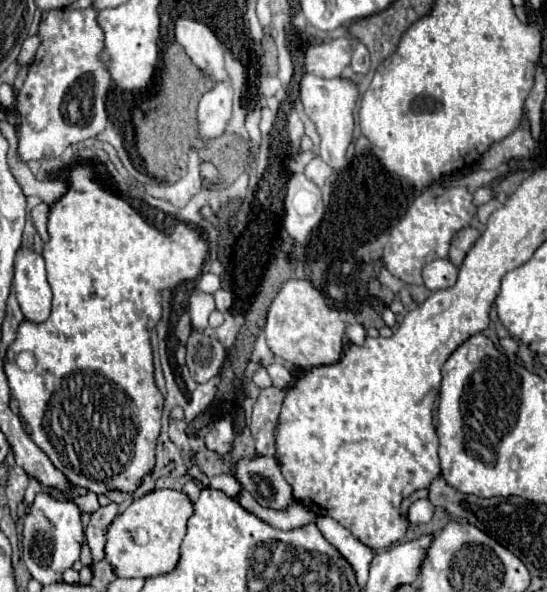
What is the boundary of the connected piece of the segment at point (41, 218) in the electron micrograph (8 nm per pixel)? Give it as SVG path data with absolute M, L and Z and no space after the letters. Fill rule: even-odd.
M38 204L38 206L32 210L32 220L34 220L34 226L36 226L36 230L38 230L38 234L42 236L42 240L44 240L44 242L48 240L48 230L46 230L48 212L50 212L50 208L48 208L46 204Z

